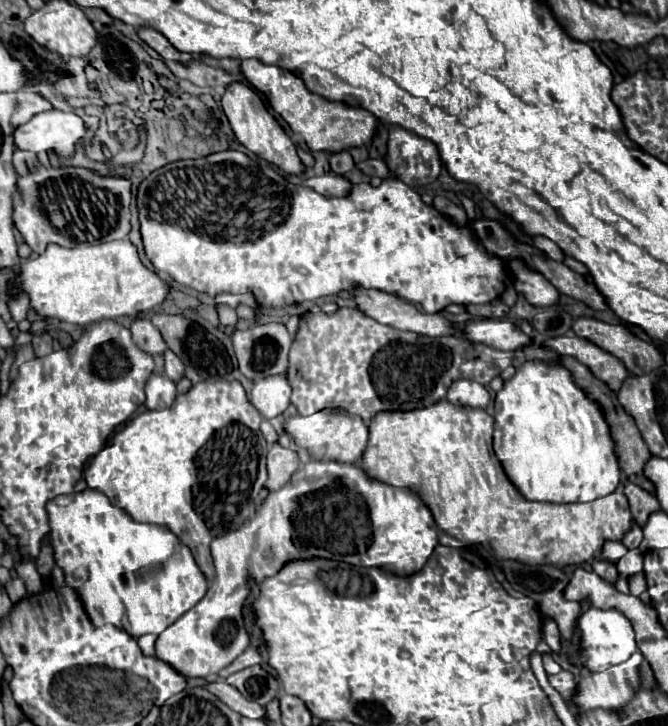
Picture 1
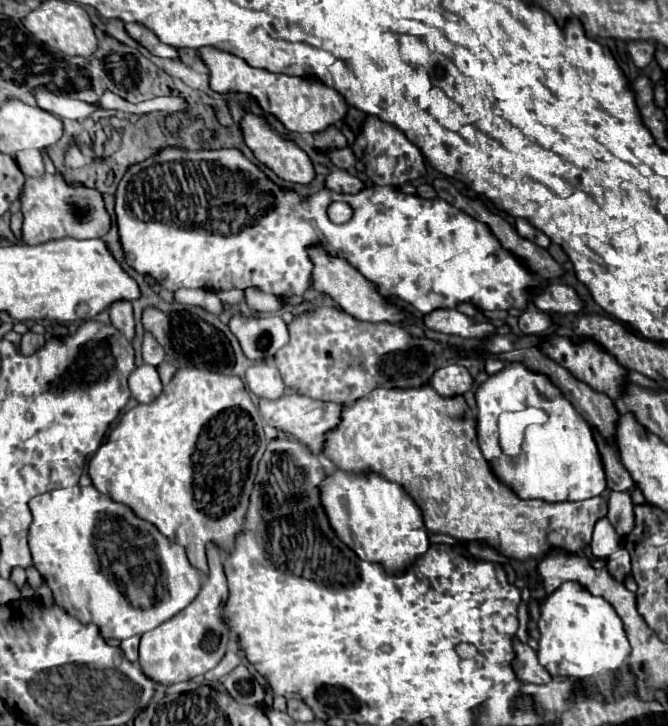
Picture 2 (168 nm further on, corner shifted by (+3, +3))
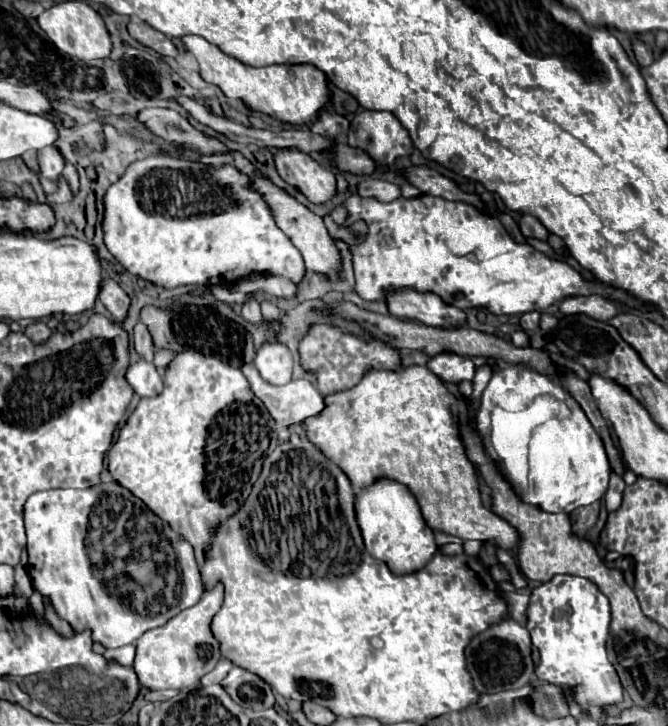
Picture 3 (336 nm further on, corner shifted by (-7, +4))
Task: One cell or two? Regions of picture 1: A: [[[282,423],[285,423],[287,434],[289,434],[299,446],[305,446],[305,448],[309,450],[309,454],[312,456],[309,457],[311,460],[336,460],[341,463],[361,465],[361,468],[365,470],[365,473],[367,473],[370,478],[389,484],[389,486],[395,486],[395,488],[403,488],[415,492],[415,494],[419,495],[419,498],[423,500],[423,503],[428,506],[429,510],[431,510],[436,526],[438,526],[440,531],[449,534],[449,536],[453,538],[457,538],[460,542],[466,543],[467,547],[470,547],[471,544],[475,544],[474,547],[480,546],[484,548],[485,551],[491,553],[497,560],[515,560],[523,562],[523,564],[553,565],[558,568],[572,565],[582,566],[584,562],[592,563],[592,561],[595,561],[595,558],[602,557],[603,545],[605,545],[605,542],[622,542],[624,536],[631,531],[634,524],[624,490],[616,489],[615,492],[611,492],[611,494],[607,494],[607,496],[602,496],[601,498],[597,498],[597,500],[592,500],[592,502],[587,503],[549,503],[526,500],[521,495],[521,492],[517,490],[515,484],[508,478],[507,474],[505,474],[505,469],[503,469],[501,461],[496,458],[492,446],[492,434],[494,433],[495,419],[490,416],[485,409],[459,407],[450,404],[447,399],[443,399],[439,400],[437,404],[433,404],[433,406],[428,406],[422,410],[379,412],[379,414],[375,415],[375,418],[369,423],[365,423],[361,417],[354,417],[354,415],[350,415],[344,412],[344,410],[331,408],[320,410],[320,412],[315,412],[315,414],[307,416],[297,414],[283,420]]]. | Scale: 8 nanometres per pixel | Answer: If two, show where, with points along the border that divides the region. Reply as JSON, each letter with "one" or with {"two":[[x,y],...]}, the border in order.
{"A":{"two":[[368,423],[368,441],[362,454],[361,464]]}}

